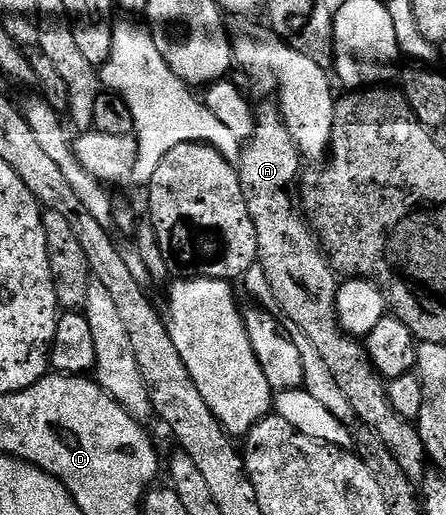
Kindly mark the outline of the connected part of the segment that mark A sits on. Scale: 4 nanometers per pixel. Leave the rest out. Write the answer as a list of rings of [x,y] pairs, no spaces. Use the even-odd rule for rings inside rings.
[[[276,109],[256,115],[257,129],[252,138],[244,143],[239,163],[239,177],[247,212],[255,224],[257,237],[257,262],[267,272],[267,284],[279,300],[286,319],[305,334],[313,345],[319,361],[333,377],[339,393],[353,409],[356,420],[362,426],[377,430],[387,444],[391,456],[399,460],[399,468],[414,480],[426,477],[427,455],[425,445],[416,425],[410,419],[399,416],[389,399],[386,379],[371,364],[364,345],[351,334],[346,334],[337,318],[337,288],[339,275],[329,264],[313,227],[309,225],[299,202],[293,199],[293,185],[301,170],[303,159],[291,132],[285,126]]]

